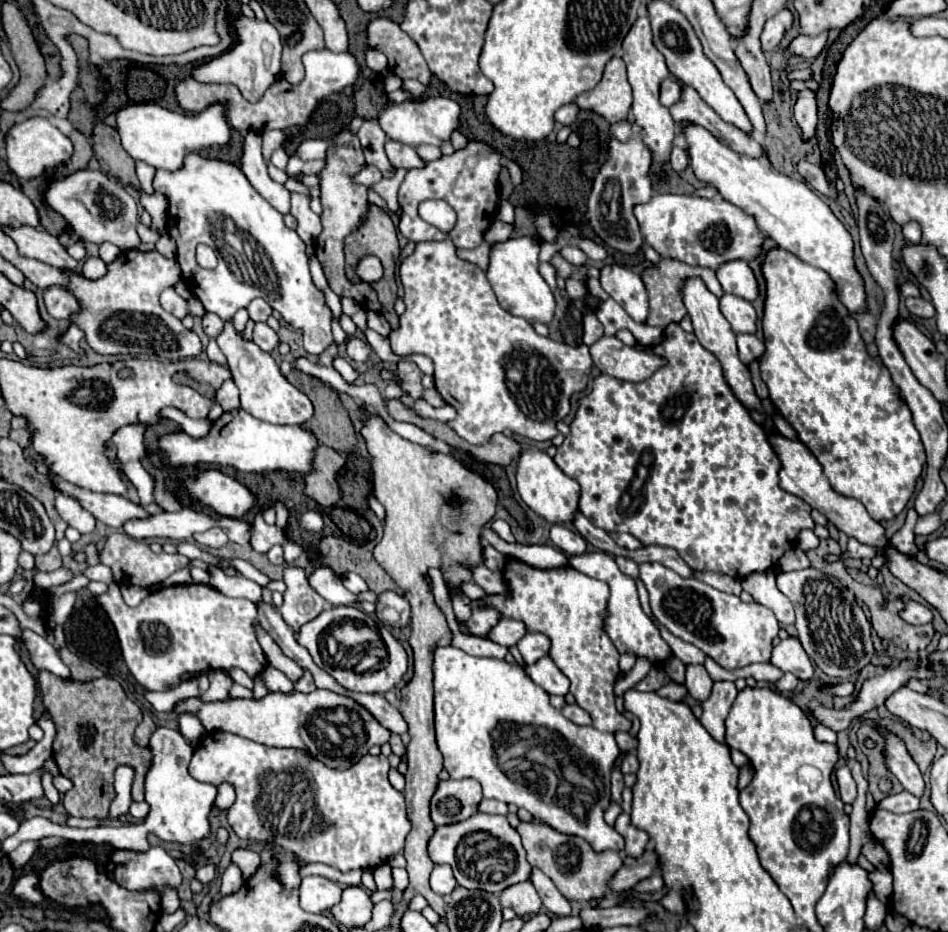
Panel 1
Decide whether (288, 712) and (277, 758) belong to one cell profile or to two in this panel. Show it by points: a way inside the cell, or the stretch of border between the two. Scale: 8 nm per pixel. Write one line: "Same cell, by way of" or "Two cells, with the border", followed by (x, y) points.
Two cells, with the border (207, 732), (235, 733), (270, 747), (305, 749), (316, 759), (319, 759), (331, 768), (350, 768), (359, 760)

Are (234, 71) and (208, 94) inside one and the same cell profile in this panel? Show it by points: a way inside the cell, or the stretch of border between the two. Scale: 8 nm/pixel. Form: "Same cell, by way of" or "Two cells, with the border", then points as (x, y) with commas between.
Two cells, with the border (190, 77), (194, 78), (198, 83), (237, 87), (242, 97), (245, 97), (252, 103), (257, 103), (264, 96), (266, 89), (273, 85), (280, 77)

